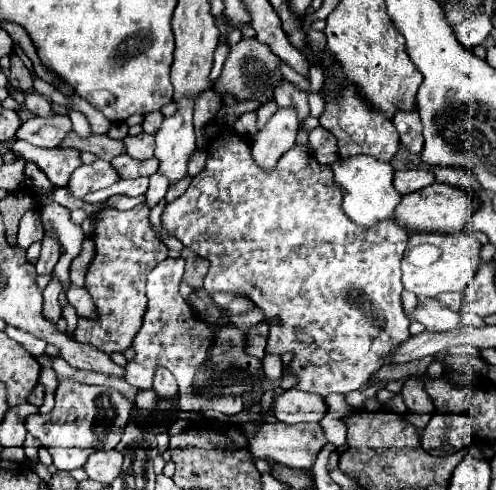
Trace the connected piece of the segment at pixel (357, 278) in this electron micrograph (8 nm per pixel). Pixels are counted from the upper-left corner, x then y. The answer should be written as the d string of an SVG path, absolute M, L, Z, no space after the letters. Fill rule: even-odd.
M228 129L222 131L222 135L216 141L212 141L210 147L208 147L208 159L206 159L204 171L200 171L196 177L192 177L192 183L190 183L190 187L186 189L184 195L180 195L178 199L174 199L172 203L168 203L164 207L162 217L160 217L160 225L166 233L180 239L184 247L192 249L196 255L210 261L210 271L204 277L204 289L206 289L208 295L214 295L214 293L220 293L220 291L222 293L232 293L232 295L244 295L258 309L264 311L264 321L268 321L268 325L270 325L266 353L272 353L272 355L290 353L292 355L288 367L284 369L284 377L286 375L296 377L294 389L302 389L302 391L308 391L308 393L318 393L322 397L326 397L330 393L350 393L354 389L360 389L384 365L382 355L386 355L390 349L394 349L396 343L410 337L408 335L410 321L406 319L406 315L402 311L402 301L400 301L400 293L404 289L402 281L400 281L400 261L402 261L402 255L404 255L404 249L406 249L406 243L408 243L406 229L402 225L398 225L396 221L376 223L374 227L356 227L356 223L352 223L352 219L348 219L348 215L342 211L342 193L334 185L332 169L328 165L318 163L312 157L308 145L298 145L296 143L292 149L288 149L278 159L278 163L272 171L264 171L252 159L250 143L242 143L242 137L234 131L228 131Z

